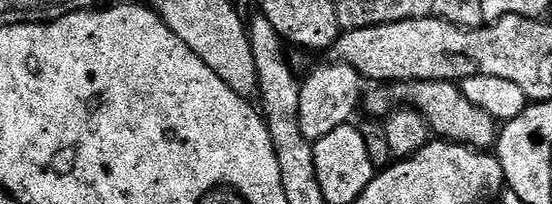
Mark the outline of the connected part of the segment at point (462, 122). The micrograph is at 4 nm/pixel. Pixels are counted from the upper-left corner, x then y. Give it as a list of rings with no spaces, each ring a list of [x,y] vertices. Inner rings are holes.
[[[414,81],[409,83],[397,83],[389,87],[377,87],[373,94],[370,92],[364,98],[363,105],[370,109],[375,116],[384,118],[386,114],[394,108],[392,101],[393,93],[397,97],[410,97],[410,102],[415,103],[415,107],[422,115],[429,120],[432,132],[438,138],[457,141],[473,148],[492,148],[499,137],[499,125],[496,118],[490,116],[486,110],[466,96],[462,88],[451,81]]]

